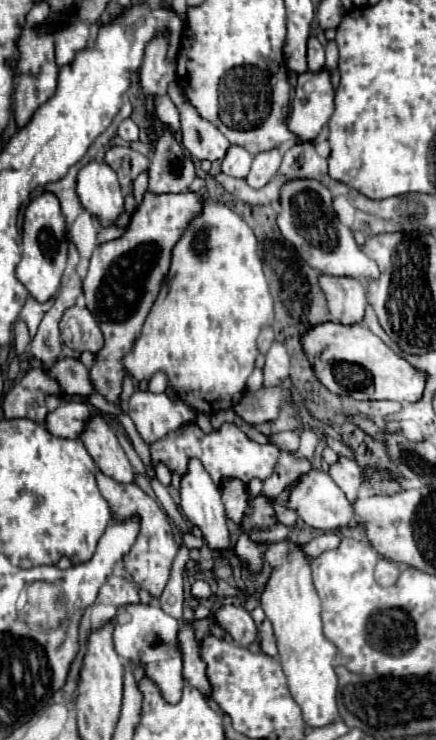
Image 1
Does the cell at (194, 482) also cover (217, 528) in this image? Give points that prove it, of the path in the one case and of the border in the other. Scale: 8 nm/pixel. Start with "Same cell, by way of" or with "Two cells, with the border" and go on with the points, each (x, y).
Same cell, by way of (217, 509)

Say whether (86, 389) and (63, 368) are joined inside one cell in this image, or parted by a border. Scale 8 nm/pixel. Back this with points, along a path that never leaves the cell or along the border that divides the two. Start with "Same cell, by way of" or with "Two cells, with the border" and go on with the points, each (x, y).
Same cell, by way of (75, 383)

